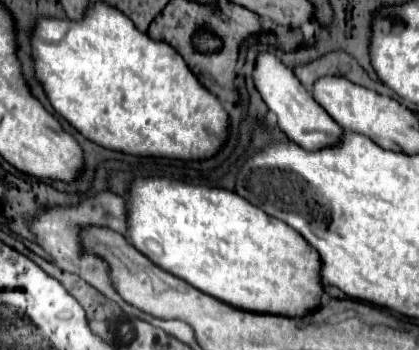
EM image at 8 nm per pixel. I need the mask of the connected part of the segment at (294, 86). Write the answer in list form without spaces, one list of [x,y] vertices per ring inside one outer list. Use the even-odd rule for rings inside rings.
[[[259,50],[255,54],[255,66],[253,66],[253,84],[257,92],[261,94],[263,102],[267,104],[269,112],[277,116],[279,128],[299,146],[305,150],[317,150],[323,146],[333,144],[339,138],[341,126],[311,98],[311,94],[301,86],[297,76],[291,72],[289,66],[285,66],[275,54],[269,54],[265,50]]]

